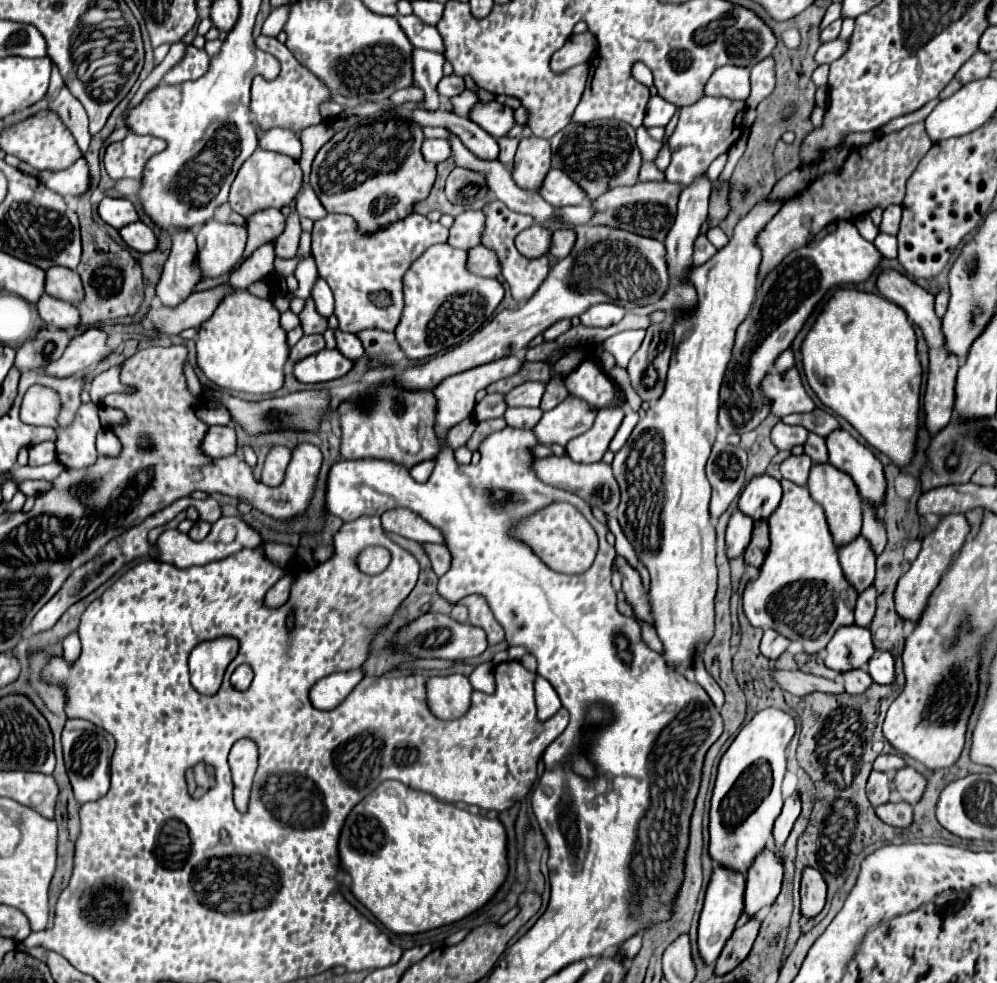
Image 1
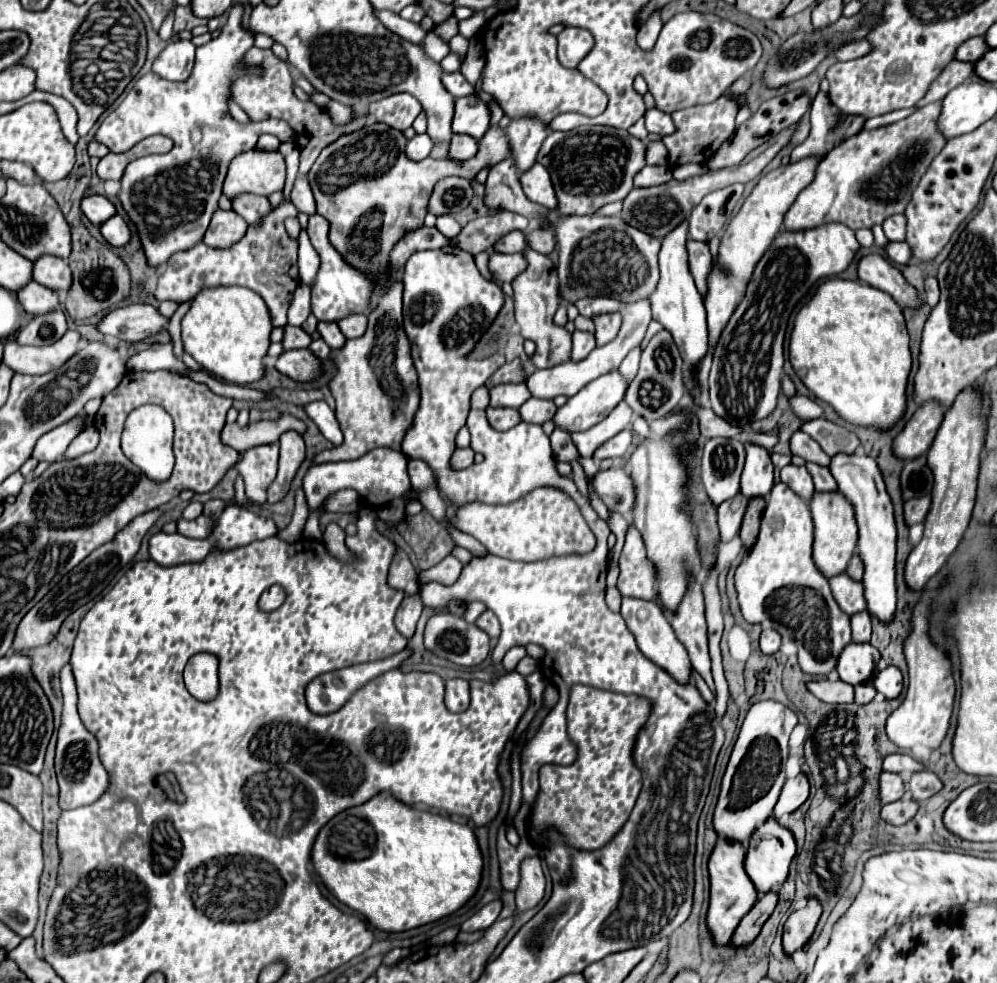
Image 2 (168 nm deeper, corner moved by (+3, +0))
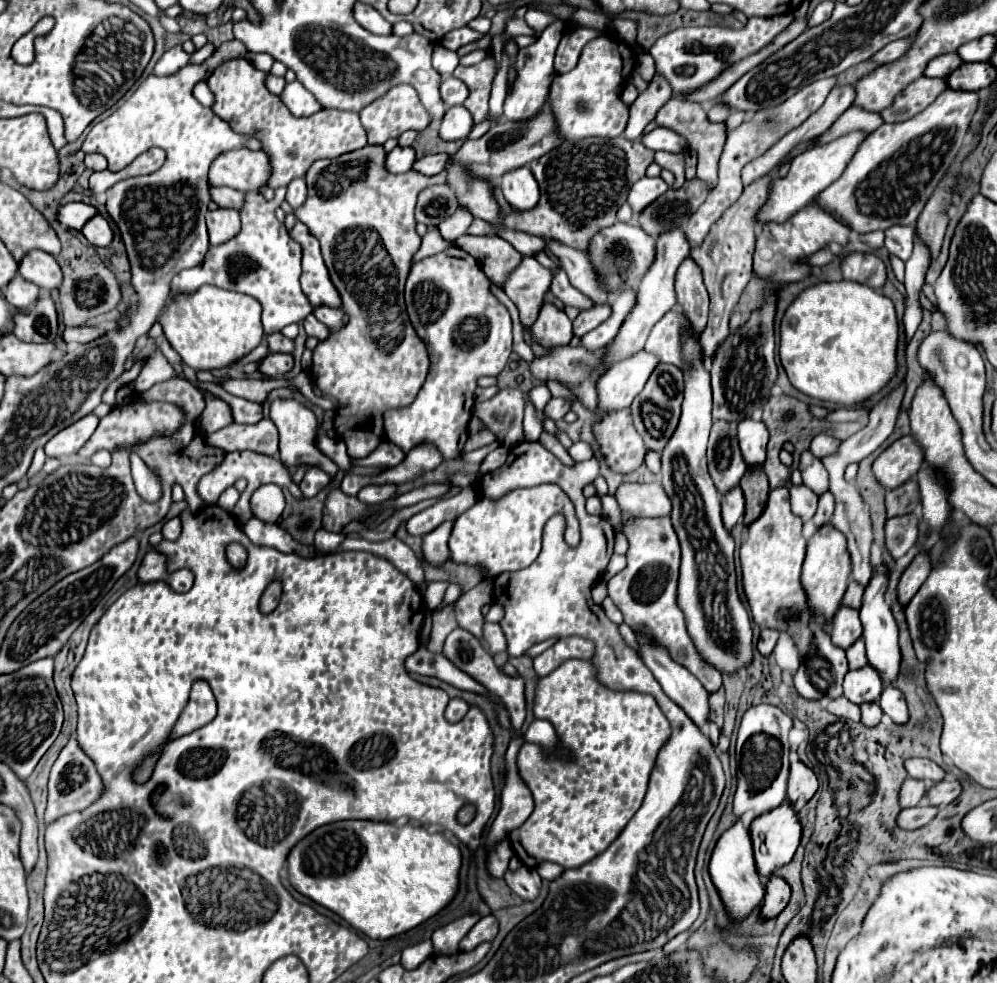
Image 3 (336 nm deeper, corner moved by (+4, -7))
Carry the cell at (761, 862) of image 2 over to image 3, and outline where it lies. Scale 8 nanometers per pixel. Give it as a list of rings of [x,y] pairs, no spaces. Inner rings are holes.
[[[783,802],[775,810],[769,810],[761,816],[757,816],[751,824],[751,838],[753,838],[753,848],[755,848],[757,870],[761,876],[771,876],[777,868],[789,864],[801,842],[801,822],[797,818],[793,804]]]

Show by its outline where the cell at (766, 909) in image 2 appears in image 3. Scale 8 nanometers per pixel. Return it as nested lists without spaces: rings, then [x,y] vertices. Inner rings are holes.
[[[773,874],[773,878],[767,880],[765,890],[767,892],[765,892],[765,902],[763,902],[761,916],[763,918],[775,918],[775,916],[779,916],[779,912],[787,906],[789,898],[791,898],[789,884],[779,874]]]

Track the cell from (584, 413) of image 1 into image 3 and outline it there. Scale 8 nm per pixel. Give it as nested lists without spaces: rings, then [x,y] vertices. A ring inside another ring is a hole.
[[[639,350],[629,358],[617,362],[597,384],[599,408],[621,410],[627,408],[633,398],[643,390],[649,374],[659,364],[659,356],[647,350]]]

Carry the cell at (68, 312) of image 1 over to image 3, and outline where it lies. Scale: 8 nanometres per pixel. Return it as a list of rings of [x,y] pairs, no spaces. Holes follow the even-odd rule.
[[[19,274],[13,280],[9,280],[9,284],[1,292],[3,292],[5,300],[21,312],[25,312],[29,306],[33,306],[35,300],[39,298],[39,288],[33,286],[31,282],[27,282],[25,278],[21,278]]]

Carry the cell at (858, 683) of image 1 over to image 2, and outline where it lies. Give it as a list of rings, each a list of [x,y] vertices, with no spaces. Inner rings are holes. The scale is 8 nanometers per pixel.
[[[860,683],[858,687],[854,687],[854,693],[856,693],[856,701],[860,705],[864,705],[864,703],[870,703],[874,699],[876,689],[874,689],[872,683]]]

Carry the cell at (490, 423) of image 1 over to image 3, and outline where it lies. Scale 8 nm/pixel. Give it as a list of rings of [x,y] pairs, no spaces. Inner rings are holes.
[[[519,388],[497,392],[491,400],[477,402],[473,414],[497,436],[501,446],[513,448],[525,440],[523,436],[525,394]]]

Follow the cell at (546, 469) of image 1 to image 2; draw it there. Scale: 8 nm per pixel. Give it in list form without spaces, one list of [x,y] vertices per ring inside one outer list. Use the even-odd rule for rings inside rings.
[[[624,469],[598,471],[594,477],[590,477],[586,481],[594,487],[596,495],[604,501],[604,505],[610,511],[628,517],[628,513],[634,505],[634,487]]]

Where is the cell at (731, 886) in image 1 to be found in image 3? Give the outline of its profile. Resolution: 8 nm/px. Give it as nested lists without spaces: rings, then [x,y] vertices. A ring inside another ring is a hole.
[[[739,820],[735,822],[723,836],[717,840],[717,846],[711,856],[709,872],[713,878],[713,884],[717,886],[727,912],[731,914],[733,920],[745,918],[753,908],[757,908],[763,900],[765,888],[763,888],[763,878],[757,874],[757,866],[753,862],[753,842],[749,838],[749,828]]]

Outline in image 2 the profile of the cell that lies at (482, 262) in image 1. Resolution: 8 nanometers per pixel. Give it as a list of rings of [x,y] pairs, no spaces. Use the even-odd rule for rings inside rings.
[[[492,251],[490,259],[488,259],[488,269],[498,283],[502,283],[502,281],[510,283],[518,273],[522,273],[526,269],[526,259],[522,257],[522,253],[502,255],[498,251]]]

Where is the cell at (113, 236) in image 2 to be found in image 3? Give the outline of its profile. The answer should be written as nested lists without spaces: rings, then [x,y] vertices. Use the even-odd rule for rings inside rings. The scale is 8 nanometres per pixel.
[[[95,214],[89,222],[85,222],[81,232],[93,246],[109,246],[109,242],[113,240],[109,222],[101,214]]]

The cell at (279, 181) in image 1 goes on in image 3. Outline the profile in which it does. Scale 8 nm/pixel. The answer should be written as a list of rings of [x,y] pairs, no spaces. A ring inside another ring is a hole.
[[[245,148],[229,150],[213,160],[209,168],[209,182],[213,186],[229,186],[241,192],[261,190],[271,172],[267,154]]]

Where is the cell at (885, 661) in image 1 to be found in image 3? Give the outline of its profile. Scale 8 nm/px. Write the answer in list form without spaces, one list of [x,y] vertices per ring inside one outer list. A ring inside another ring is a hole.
[[[887,686],[879,698],[879,706],[883,708],[883,712],[895,722],[895,724],[903,724],[905,720],[909,720],[909,710],[907,710],[907,702],[901,690],[897,690],[895,686]]]

